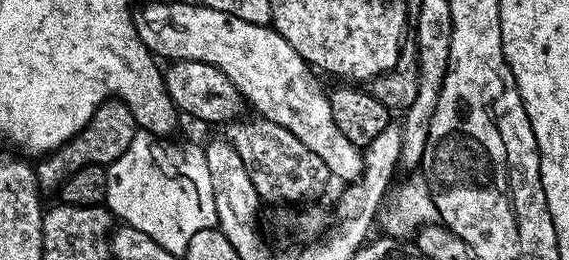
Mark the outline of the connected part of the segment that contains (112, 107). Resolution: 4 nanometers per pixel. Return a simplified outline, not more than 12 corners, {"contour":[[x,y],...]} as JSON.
{"contour":[[122,99],[95,109],[76,137],[36,164],[42,192],[83,165],[127,153],[139,128]]}

